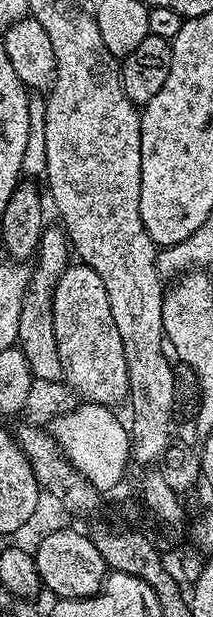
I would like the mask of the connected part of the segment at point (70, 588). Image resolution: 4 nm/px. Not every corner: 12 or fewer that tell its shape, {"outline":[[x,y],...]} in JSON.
{"outline":[[54,530],[33,547],[55,599],[91,598],[106,582],[89,533]]}

